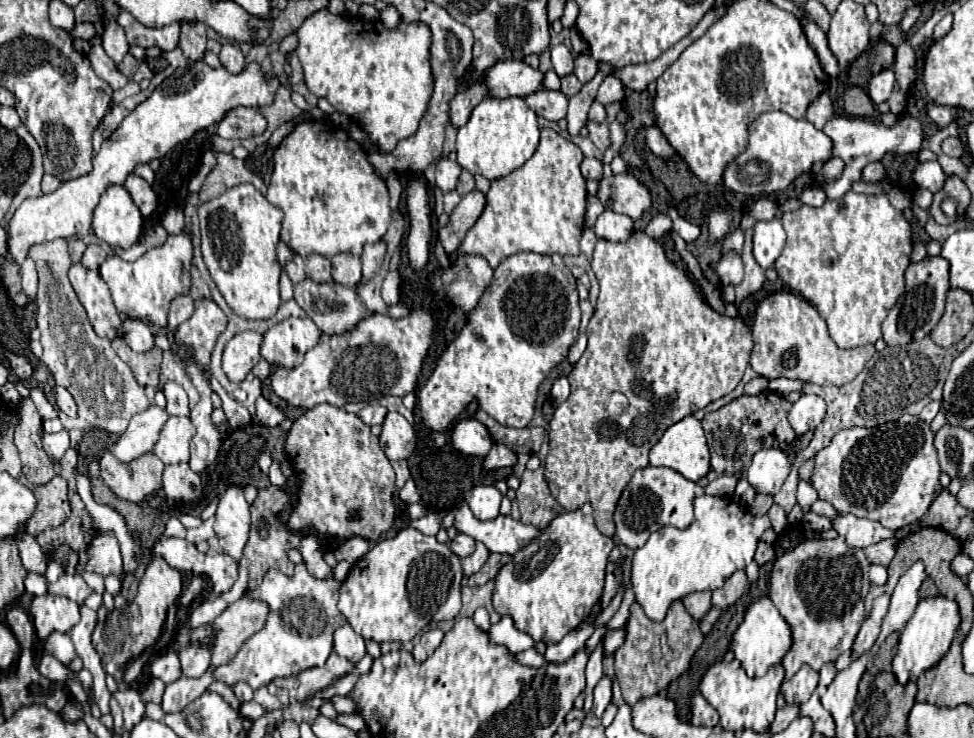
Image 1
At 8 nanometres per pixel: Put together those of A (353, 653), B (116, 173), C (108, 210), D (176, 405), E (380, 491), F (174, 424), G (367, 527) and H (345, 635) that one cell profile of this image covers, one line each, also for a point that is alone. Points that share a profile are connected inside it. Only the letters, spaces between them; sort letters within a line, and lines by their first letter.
A H
B
C
D
E G
F

